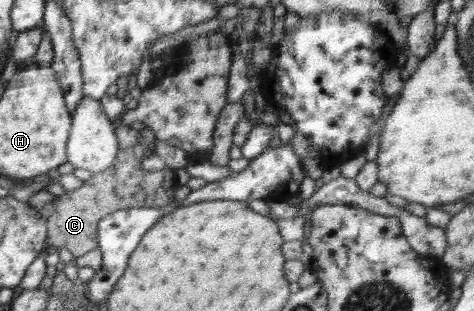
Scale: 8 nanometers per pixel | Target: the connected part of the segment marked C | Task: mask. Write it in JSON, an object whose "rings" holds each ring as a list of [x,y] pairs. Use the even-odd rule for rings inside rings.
{"rings":[[[119,126],[118,129],[118,155],[113,164],[102,172],[94,173],[88,181],[83,183],[76,191],[66,192],[64,195],[53,195],[47,190],[41,190],[31,195],[28,204],[33,206],[47,222],[49,229],[49,244],[52,249],[67,249],[74,257],[79,257],[95,249],[98,237],[98,224],[102,219],[116,211],[129,208],[157,208],[166,207],[169,201],[173,202],[175,193],[175,173],[173,168],[166,167],[159,171],[145,171],[141,167],[141,161],[145,159],[145,153],[155,153],[155,135],[153,130],[144,128],[137,130],[131,126]]]}

